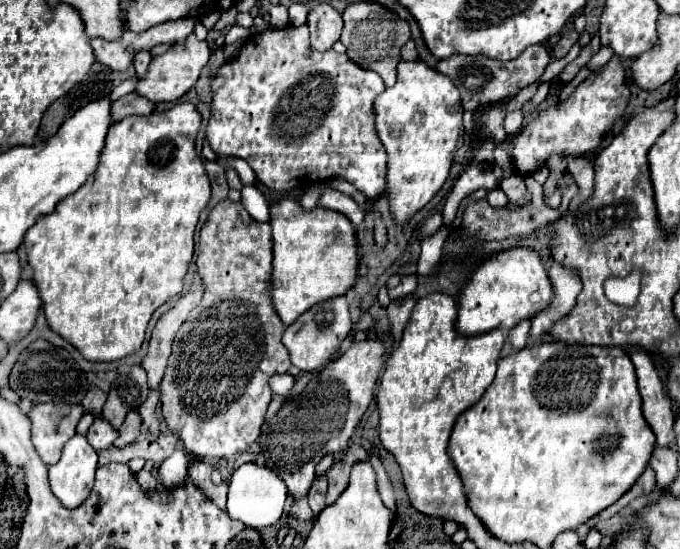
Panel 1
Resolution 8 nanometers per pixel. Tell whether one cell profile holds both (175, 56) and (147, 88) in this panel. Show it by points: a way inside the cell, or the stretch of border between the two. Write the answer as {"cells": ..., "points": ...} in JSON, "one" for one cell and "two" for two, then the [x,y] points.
{"cells":"one","points":[[167,85]]}

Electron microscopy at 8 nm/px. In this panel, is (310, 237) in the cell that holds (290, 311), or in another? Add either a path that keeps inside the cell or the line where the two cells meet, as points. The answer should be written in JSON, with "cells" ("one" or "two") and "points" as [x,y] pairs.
{"cells":"one","points":[[292,289],[313,260]]}

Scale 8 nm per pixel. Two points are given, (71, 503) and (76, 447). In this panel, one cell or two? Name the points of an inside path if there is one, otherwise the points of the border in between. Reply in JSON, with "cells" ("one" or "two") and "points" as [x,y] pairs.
{"cells":"one","points":[[69,494],[75,466],[80,454]]}

